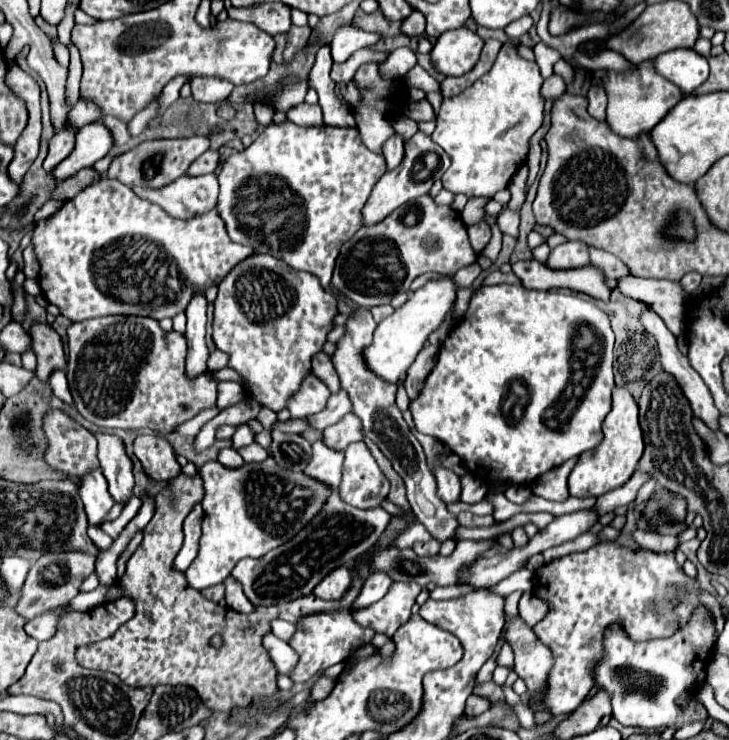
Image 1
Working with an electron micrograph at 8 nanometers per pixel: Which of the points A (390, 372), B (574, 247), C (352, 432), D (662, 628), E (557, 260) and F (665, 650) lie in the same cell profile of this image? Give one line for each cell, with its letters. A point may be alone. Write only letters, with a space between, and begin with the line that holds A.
A
B E
C
D
F

